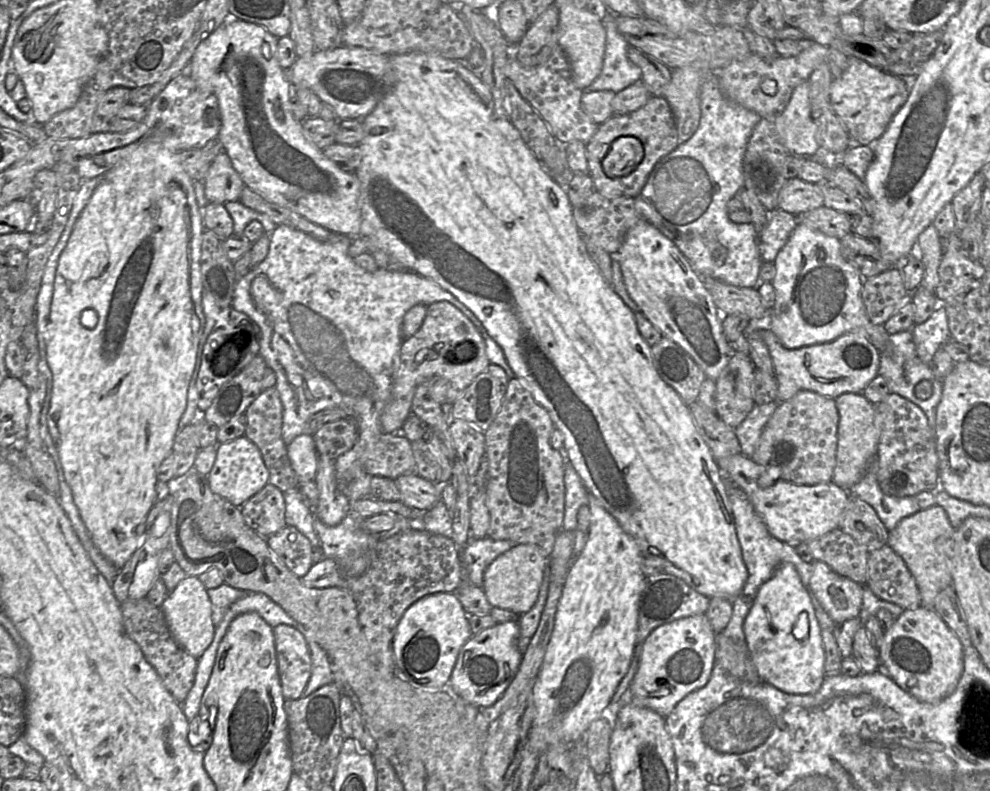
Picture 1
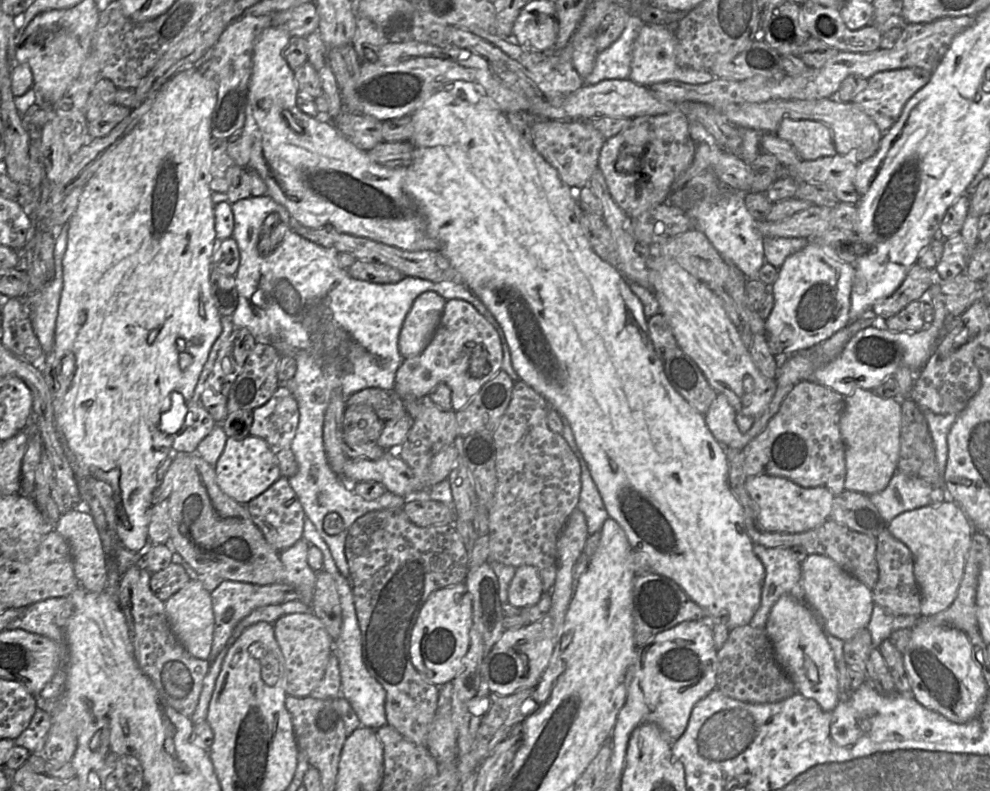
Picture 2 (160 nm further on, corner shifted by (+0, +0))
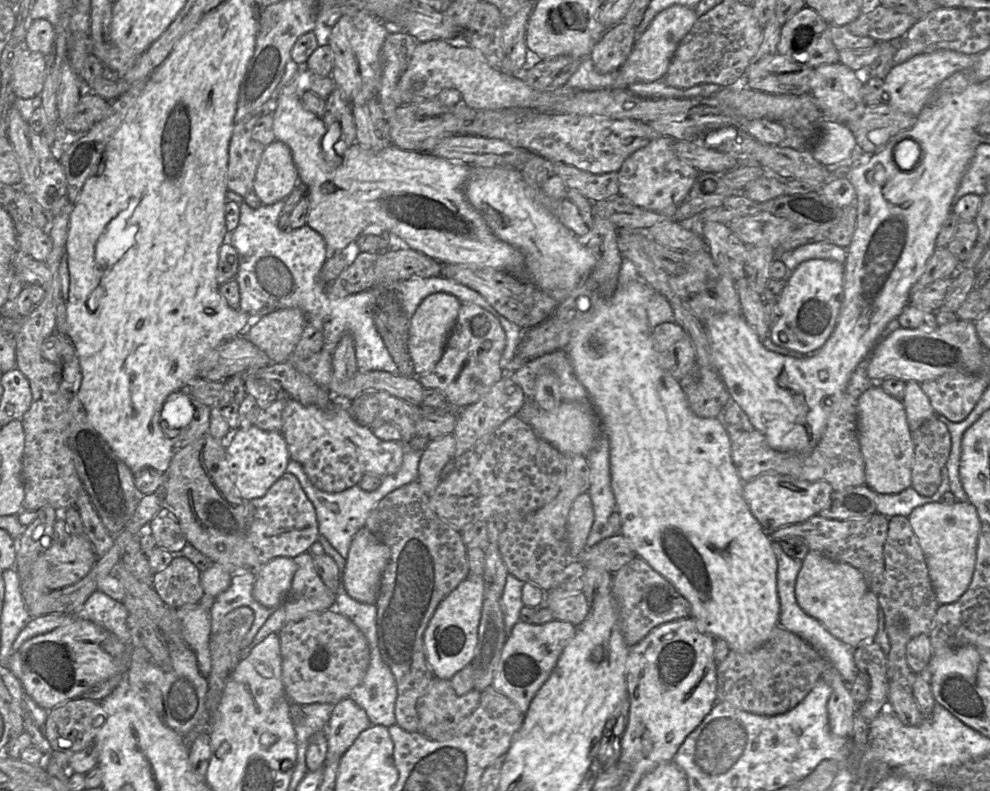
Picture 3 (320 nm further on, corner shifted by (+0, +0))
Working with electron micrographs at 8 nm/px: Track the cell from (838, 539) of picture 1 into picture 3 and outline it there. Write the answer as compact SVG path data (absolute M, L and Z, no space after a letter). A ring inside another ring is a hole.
M876 512L864 518L851 520L828 519L814 516L809 520L781 527L769 534L771 540L781 541L789 537L801 537L811 551L817 551L828 558L844 562L858 569L869 587L879 594L885 579L884 544L887 539L889 519Z

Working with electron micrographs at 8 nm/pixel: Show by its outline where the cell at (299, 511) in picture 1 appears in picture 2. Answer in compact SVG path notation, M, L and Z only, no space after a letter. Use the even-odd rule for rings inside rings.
M306 517L304 520L303 538L311 545L317 546L323 553L323 569L336 581L340 604L342 607L342 628L334 644L334 653L338 658L341 674L341 696L344 697L356 712L362 726L375 730L387 724L385 713L386 692L383 686L370 674L363 658L362 636L356 616L352 584L338 570L329 546L316 529L315 524Z

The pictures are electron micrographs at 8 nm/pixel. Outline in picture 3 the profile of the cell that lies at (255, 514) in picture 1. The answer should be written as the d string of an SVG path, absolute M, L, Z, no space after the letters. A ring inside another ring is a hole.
M284 473L265 496L247 502L247 510L249 543L257 558L255 567L278 557L295 558L309 551L320 536L315 507L292 473Z

